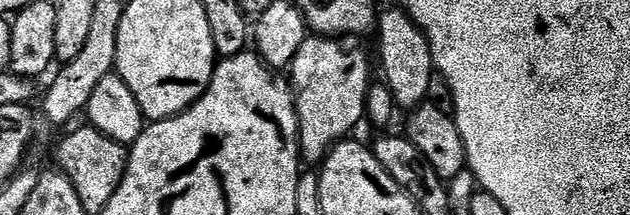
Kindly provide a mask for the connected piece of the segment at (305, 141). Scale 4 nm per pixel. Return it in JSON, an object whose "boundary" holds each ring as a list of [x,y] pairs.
{"boundary":[[[307,36],[296,51],[296,59],[288,66],[289,84],[298,112],[298,143],[303,162],[321,162],[327,152],[350,133],[366,117],[366,96],[370,94],[370,61],[362,49],[349,53],[341,40],[333,37]]]}

